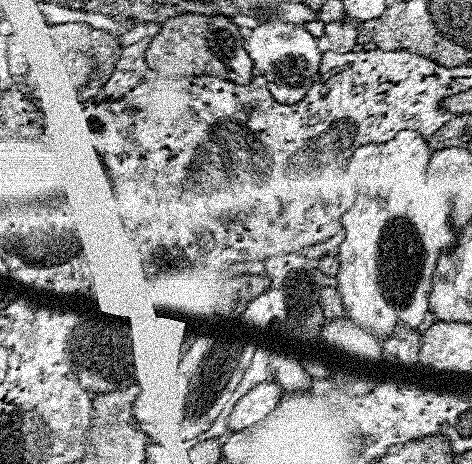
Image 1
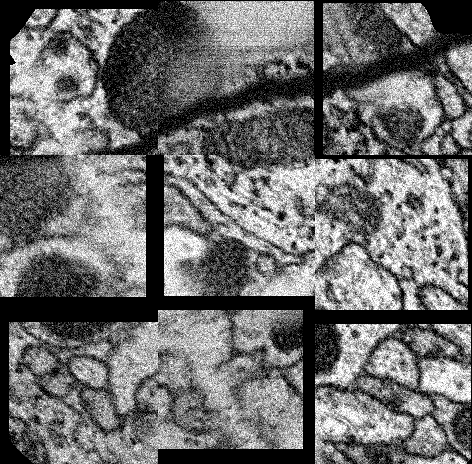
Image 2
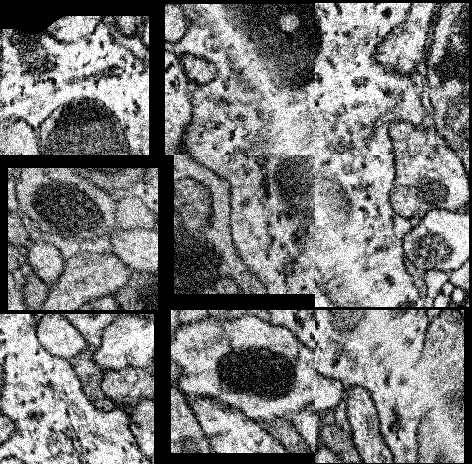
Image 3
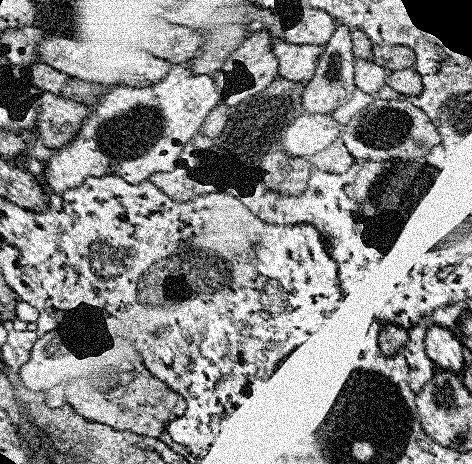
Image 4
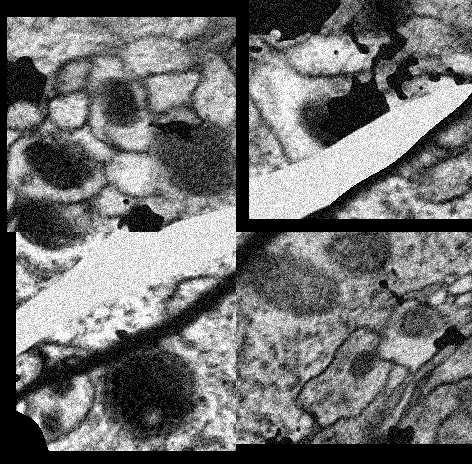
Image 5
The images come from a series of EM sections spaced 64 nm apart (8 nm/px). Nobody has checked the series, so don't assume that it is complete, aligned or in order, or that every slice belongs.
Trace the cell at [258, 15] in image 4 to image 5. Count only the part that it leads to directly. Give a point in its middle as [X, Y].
[222, 37]

